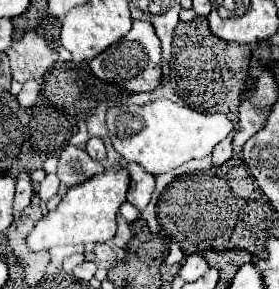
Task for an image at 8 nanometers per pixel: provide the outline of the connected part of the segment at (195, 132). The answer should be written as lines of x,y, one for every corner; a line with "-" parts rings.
155,100
143,106
113,106
107,112
107,126
113,148
127,162
141,164
151,174
163,174
193,158
205,158
227,138
235,124
225,114
201,114
171,100

